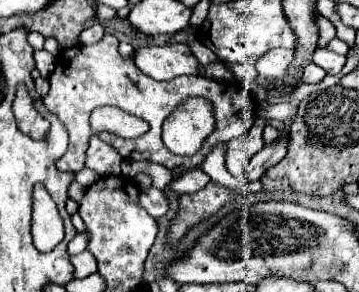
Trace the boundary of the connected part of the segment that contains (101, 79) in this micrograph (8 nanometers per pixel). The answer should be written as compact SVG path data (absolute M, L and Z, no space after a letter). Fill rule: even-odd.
M105 33L99 43L93 45L77 45L63 49L57 55L57 65L55 71L49 77L51 89L43 97L43 105L59 117L59 121L67 127L69 131L69 149L61 159L83 159L85 163L86 151L89 145L89 135L91 135L91 125L89 125L89 115L95 107L99 105L115 105L123 109L129 115L135 115L143 121L149 123L149 131L143 137L137 139L121 139L113 133L101 133L99 137L113 145L123 159L135 159L135 161L153 161L159 163L167 169L173 169L177 165L183 167L199 167L205 155L211 151L215 143L221 141L231 141L233 137L243 135L251 125L253 125L253 105L251 101L233 87L233 83L217 83L205 77L195 77L195 75L183 75L171 81L155 81L141 73L133 61L123 61L119 51L117 51L117 39L111 33ZM189 97L203 97L213 103L215 109L215 131L211 137L205 139L201 151L197 151L191 157L181 157L171 153L163 141L161 141L161 125L163 121L177 109L181 107ZM243 107L245 107L245 123L243 123Z

